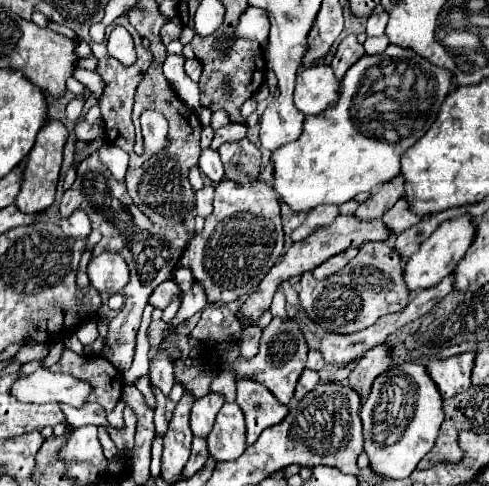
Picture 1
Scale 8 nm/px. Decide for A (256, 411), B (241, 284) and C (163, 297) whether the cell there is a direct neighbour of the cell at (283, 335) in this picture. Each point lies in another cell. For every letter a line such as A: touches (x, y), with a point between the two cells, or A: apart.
A: touches (267, 387)
B: apart
C: apart

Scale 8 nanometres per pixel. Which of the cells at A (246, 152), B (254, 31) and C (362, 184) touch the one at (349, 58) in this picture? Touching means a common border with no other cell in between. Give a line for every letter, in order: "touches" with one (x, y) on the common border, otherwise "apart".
A: apart
B: apart
C: touches (351, 65)

